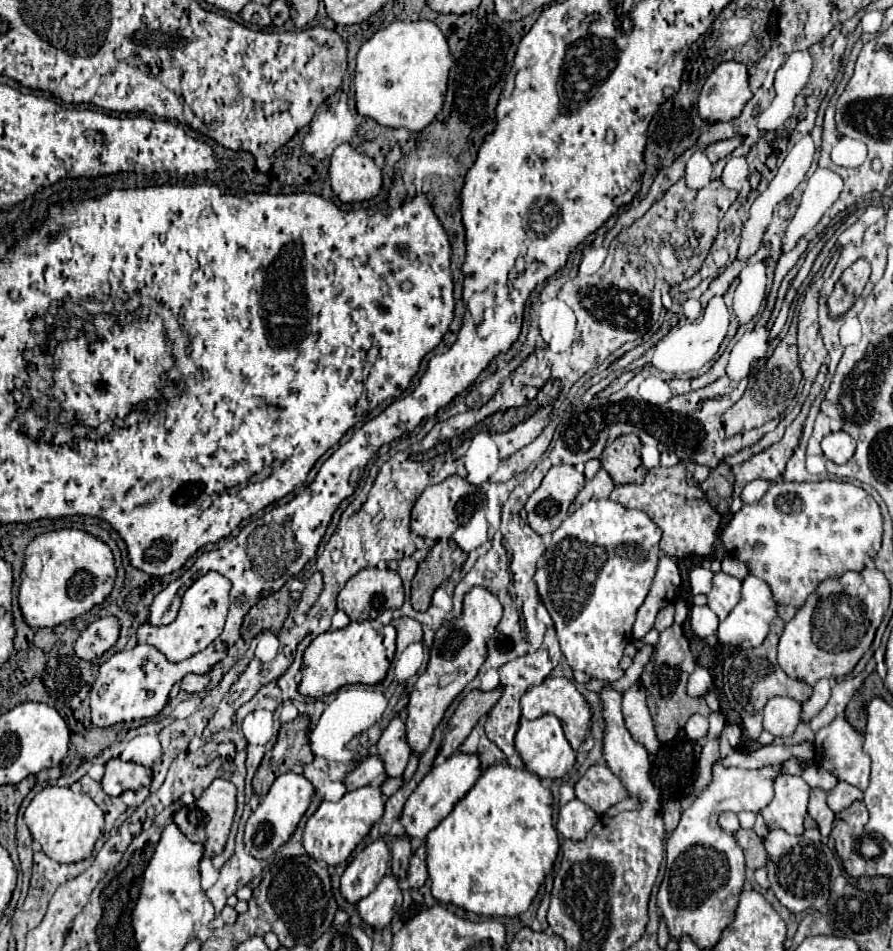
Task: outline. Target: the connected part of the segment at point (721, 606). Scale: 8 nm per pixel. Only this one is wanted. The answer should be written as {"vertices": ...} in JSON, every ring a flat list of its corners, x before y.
{"vertices":[[717,573,713,577,713,589,707,593,709,599,709,609,715,611,719,621,723,621,731,609,739,603,741,597,741,581,727,575,727,573]]}

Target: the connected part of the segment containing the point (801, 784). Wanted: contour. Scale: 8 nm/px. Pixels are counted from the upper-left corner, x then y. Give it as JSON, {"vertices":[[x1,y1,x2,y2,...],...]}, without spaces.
{"vertices":[[781,775,775,781,775,797,773,801,761,811,769,829,783,829,791,835,803,835,803,819,807,815,807,799,809,799,809,785,797,775]]}

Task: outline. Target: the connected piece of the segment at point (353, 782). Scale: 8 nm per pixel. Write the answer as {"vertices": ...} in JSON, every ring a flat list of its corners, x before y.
{"vertices":[[375,753,375,755,365,757,351,773,347,773,343,783,345,783,347,791,355,791,359,787,365,787,365,785,373,783,383,773,385,773,385,765,383,765,381,757]]}

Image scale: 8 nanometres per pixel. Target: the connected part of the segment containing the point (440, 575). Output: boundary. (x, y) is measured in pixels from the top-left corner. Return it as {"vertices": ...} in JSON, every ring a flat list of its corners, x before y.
{"vertices":[[439,541,429,549,429,557,421,561,421,569,417,569,411,583,411,605,417,611,427,611,431,605,433,591,451,577,457,563,465,561,467,553,463,553,455,541]]}

